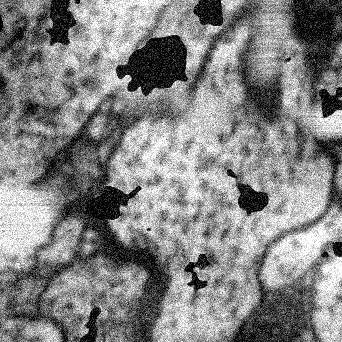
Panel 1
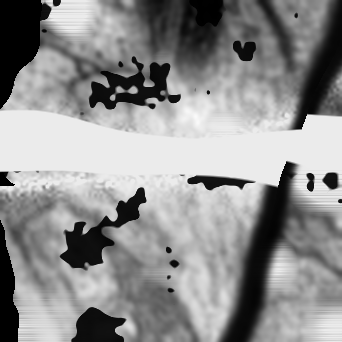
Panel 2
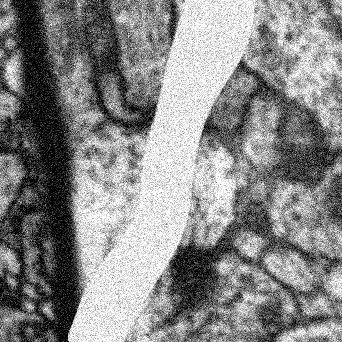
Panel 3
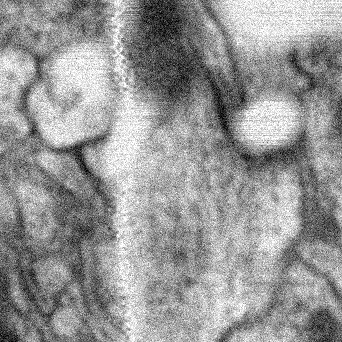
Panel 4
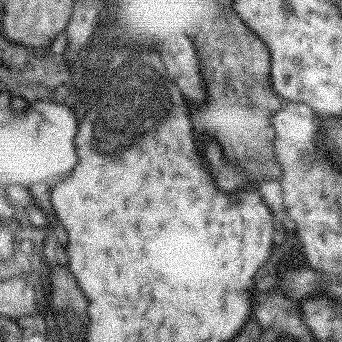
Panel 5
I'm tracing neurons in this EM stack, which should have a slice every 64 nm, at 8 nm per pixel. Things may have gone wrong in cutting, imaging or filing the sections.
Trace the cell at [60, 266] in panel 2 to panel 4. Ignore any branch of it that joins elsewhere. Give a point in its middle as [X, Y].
[38, 212]

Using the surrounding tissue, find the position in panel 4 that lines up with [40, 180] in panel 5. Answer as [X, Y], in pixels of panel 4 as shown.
[72, 145]

